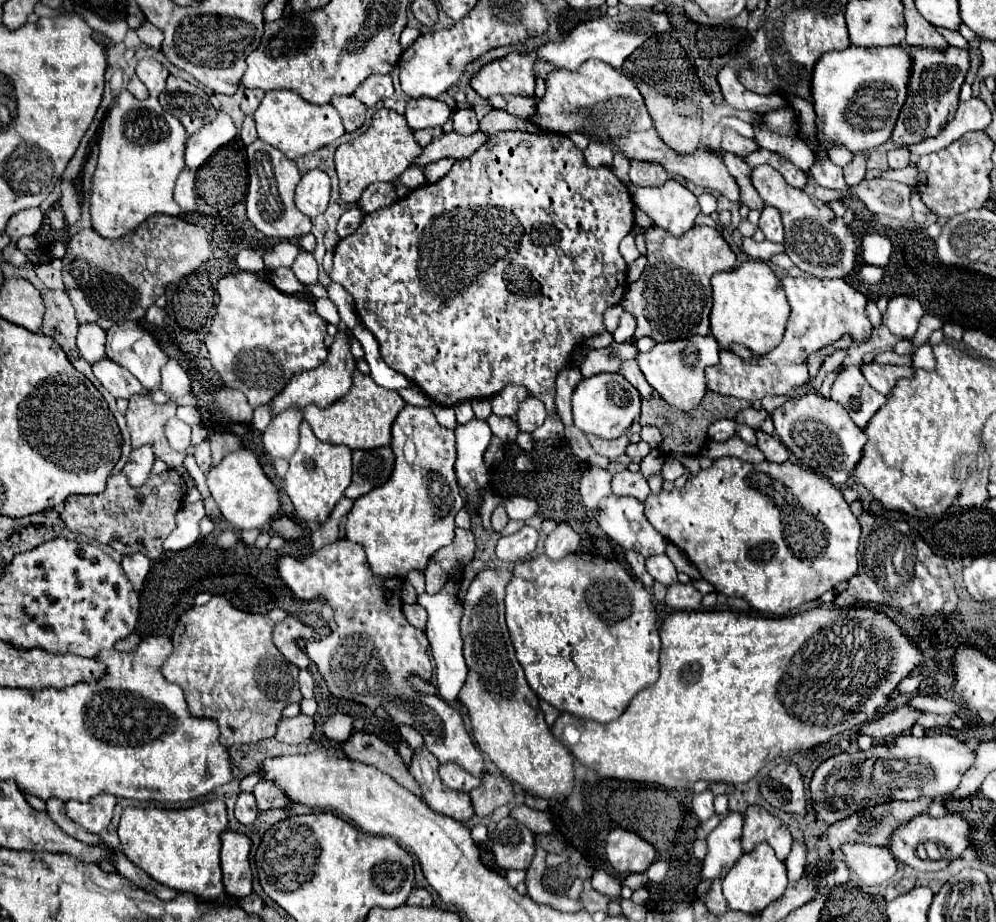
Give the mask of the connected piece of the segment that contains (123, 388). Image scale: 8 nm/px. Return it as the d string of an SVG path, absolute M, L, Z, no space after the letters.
M110 359L100 361L98 365L92 367L96 379L116 397L116 399L130 399L134 395L148 395L148 391L140 385L140 381L122 369L120 365L112 363Z

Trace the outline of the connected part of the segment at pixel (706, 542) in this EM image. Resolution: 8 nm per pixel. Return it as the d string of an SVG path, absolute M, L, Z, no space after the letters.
M736 457L716 459L710 469L686 481L682 489L648 495L646 517L652 527L672 541L700 571L700 575L726 597L742 597L754 609L786 615L802 603L814 601L840 581L854 577L858 569L860 523L852 515L844 495L828 479L786 463L746 463Z

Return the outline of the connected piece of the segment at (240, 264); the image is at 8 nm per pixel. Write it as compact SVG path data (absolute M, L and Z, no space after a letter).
M242 249L236 257L234 257L234 265L238 271L260 271L264 267L262 263L262 255L256 253L256 251L250 251L250 249Z

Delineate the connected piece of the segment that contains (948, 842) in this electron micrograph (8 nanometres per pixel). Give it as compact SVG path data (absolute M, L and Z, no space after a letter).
M924 813L924 815L914 817L912 821L900 825L900 827L892 833L890 851L892 851L892 855L894 855L900 863L910 865L910 867L914 867L916 871L940 871L940 869L946 867L946 859L940 859L940 861L930 861L930 859L926 859L926 861L922 861L922 859L918 859L918 855L916 855L916 847L918 847L920 843L926 843L926 841L934 841L934 843L938 843L938 845L946 845L948 851L950 851L950 859L948 859L948 861L952 861L952 859L962 857L964 849L970 847L970 843L972 843L972 833L974 833L974 823L966 821L962 815L952 815L952 813L948 813L948 815L940 817L940 819L934 819L934 817L930 817L928 813Z

